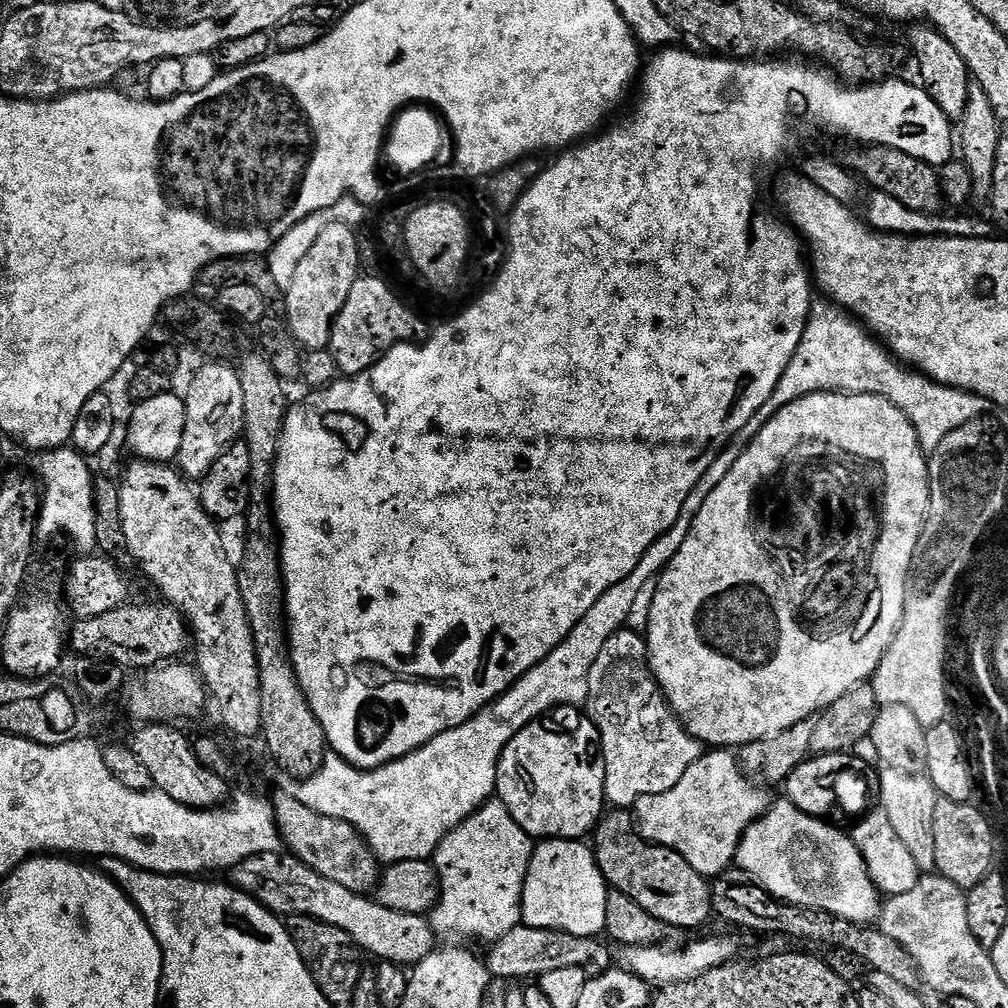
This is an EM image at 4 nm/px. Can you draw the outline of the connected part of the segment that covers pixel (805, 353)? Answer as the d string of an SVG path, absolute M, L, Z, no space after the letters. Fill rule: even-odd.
M827 298L813 299L812 309L808 315L808 325L802 334L802 342L798 342L798 350L794 354L790 366L786 366L786 374L782 374L782 378L778 382L774 394L770 394L766 406L762 406L762 410L758 410L758 414L754 418L750 418L750 422L746 422L746 426L742 426L742 430L738 430L738 434L728 444L728 447L712 463L710 470L706 470L706 474L702 474L698 486L694 486L690 498L686 498L684 516L696 517L698 510L702 510L706 498L710 498L710 494L714 494L714 486L718 486L718 482L722 482L722 478L726 478L726 474L730 474L730 470L734 470L734 462L738 462L740 455L751 448L753 440L760 435L762 426L769 424L774 418L774 414L778 414L794 401L801 400L803 396L809 396L815 392L847 392L849 396L870 394L889 400L894 406L898 406L898 410L902 410L902 414L906 414L906 418L910 418L914 430L918 434L918 442L928 454L938 450L941 442L950 434L954 434L959 427L981 419L987 413L984 411L989 411L990 408L988 401L981 399L980 396L961 392L959 388L944 388L930 377L915 370L909 370L855 316L846 312L839 304L833 304Z

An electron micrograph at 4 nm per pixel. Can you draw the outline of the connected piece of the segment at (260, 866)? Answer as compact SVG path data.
M287 851L267 852L243 860L231 869L230 876L235 887L254 897L263 908L268 908L277 916L309 916L330 926L338 926L338 930L346 930L346 934L354 938L361 953L368 955L369 952L377 956L377 961L385 964L415 966L421 964L438 947L438 937L425 917L398 914L382 906L375 898L346 890L346 886L338 886L338 882L322 878Z

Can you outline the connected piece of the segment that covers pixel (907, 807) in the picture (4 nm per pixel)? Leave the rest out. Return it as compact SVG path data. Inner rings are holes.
M884 770L879 773L880 791L878 799L882 803L882 811L890 818L890 826L898 833L898 838L910 850L914 862L921 873L932 874L936 872L936 859L934 858L934 810L938 793L936 787L928 781L927 775L911 776L905 772Z

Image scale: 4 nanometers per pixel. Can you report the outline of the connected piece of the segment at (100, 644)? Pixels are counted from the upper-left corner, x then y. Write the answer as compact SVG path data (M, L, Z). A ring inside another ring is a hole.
M167 602L160 604L132 604L110 610L106 614L98 614L98 618L76 620L71 625L72 648L80 658L110 660L125 670L147 670L158 668L175 661L190 644L190 629L184 623L177 608Z

